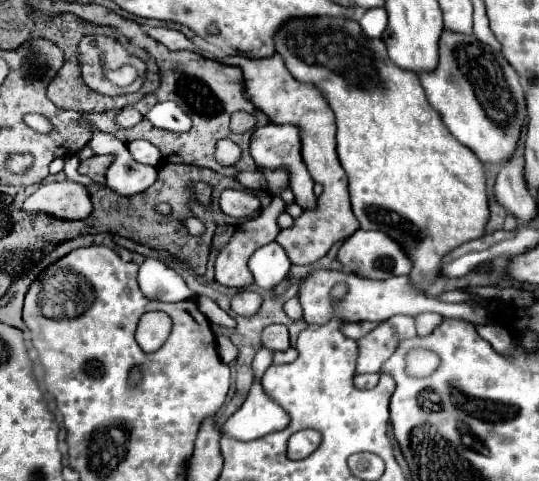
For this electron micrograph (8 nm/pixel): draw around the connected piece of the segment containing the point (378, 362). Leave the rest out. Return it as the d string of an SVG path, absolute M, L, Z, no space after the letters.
M393 315L391 319L379 323L373 331L357 341L357 373L381 373L383 363L395 353L399 341L411 339L415 335L415 317Z

